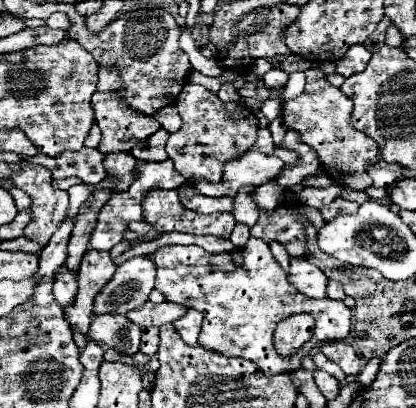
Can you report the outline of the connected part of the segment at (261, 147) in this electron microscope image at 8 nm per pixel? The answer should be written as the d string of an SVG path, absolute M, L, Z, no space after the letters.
M258 129L258 139L256 143L238 159L232 159L232 163L224 165L224 175L222 175L222 181L220 183L208 183L206 179L190 179L190 187L194 187L200 195L206 195L206 197L224 197L224 195L230 195L234 197L238 193L240 187L244 185L262 185L262 183L268 183L272 177L276 177L280 171L284 169L284 161L278 159L274 155L274 141L272 141L272 135L270 135L270 129Z

